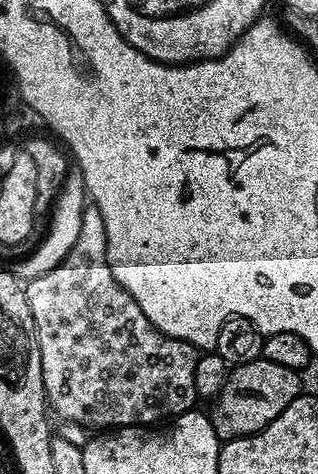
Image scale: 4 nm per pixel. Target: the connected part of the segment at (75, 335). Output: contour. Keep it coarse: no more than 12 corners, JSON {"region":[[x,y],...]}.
{"region":[[104,217],[25,284],[47,404],[94,429],[195,406],[199,352],[112,277]]}

